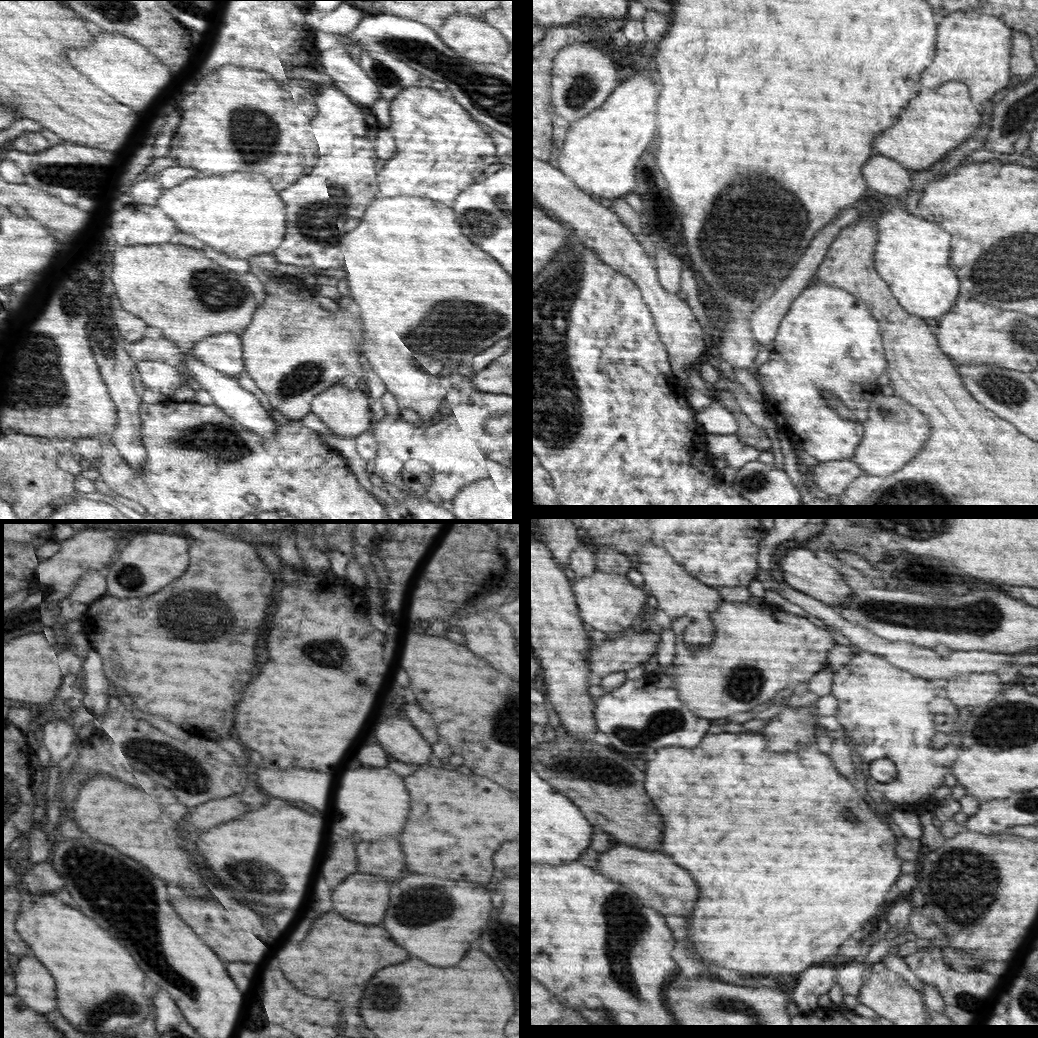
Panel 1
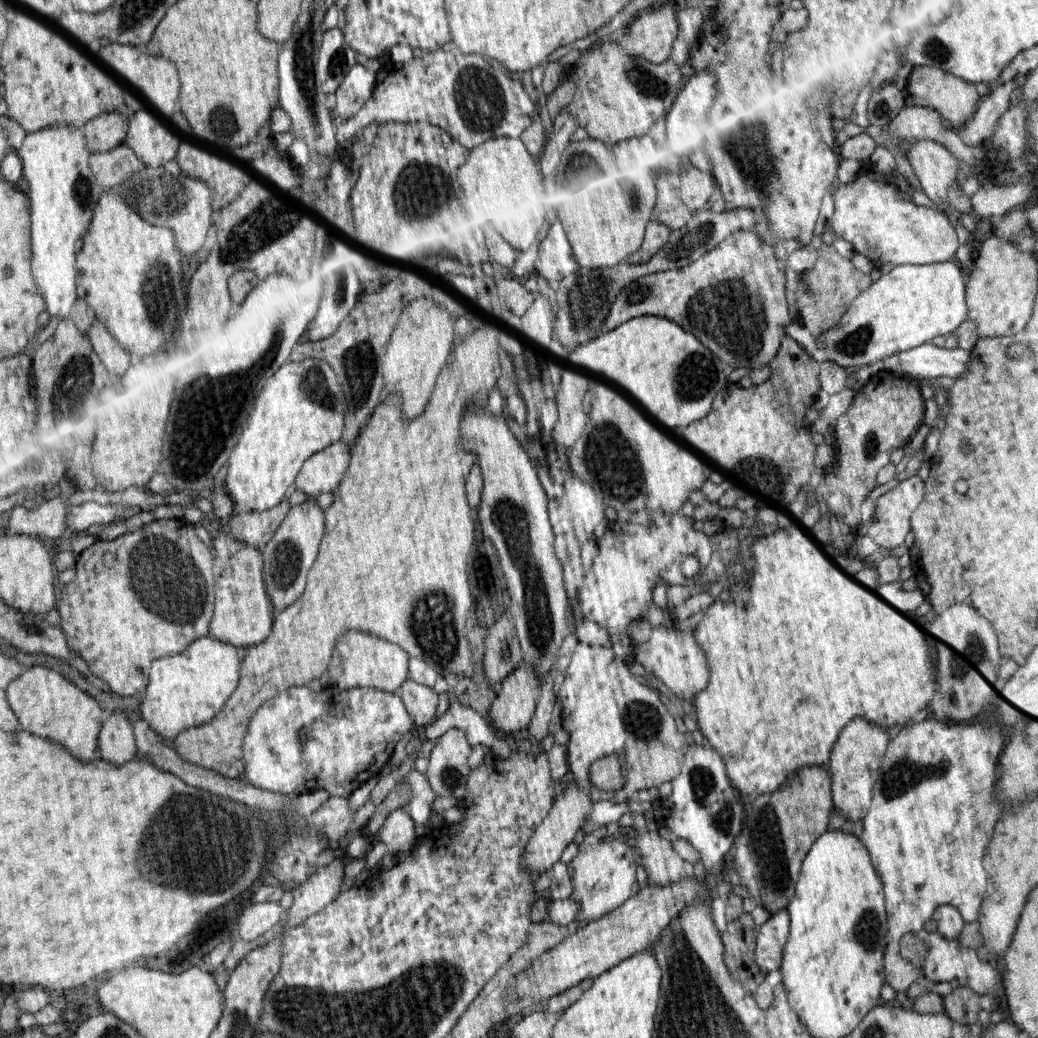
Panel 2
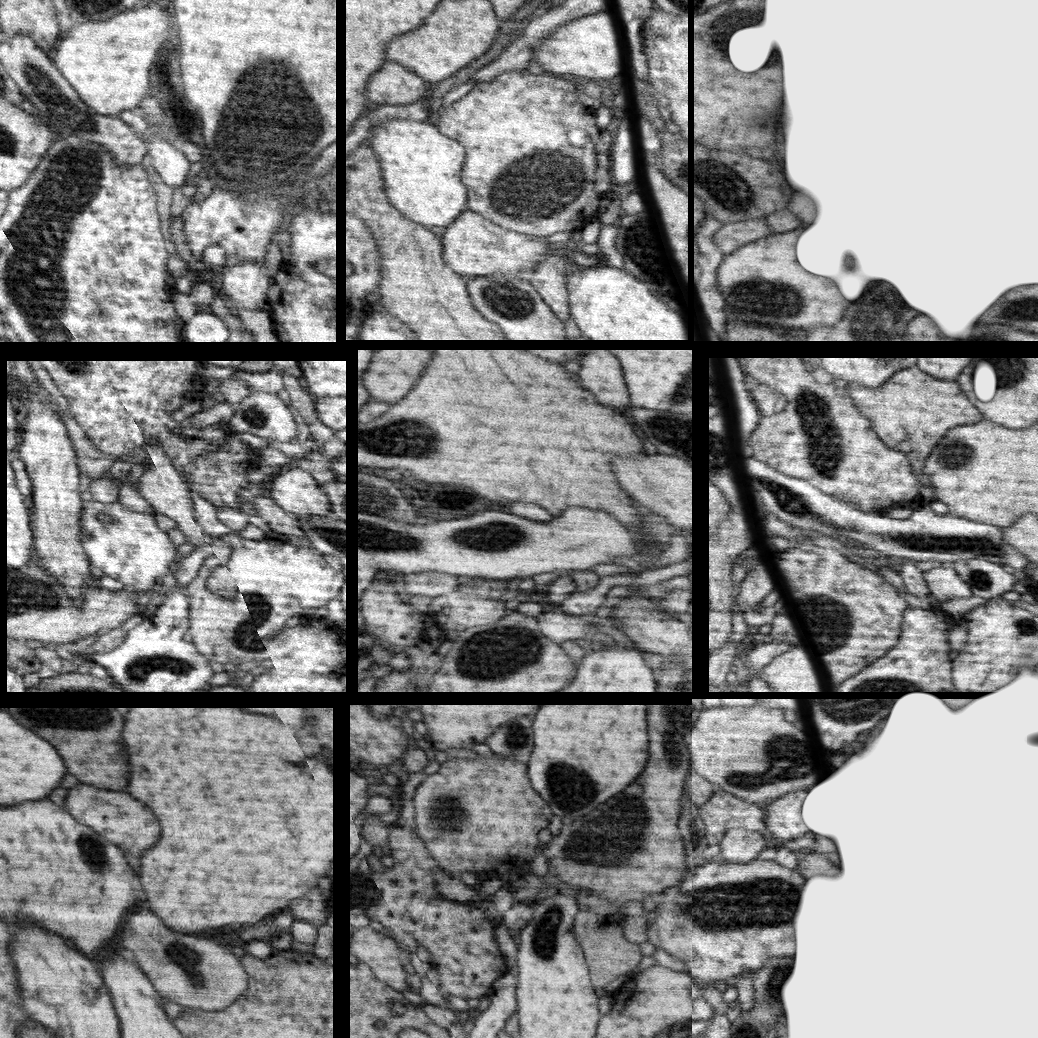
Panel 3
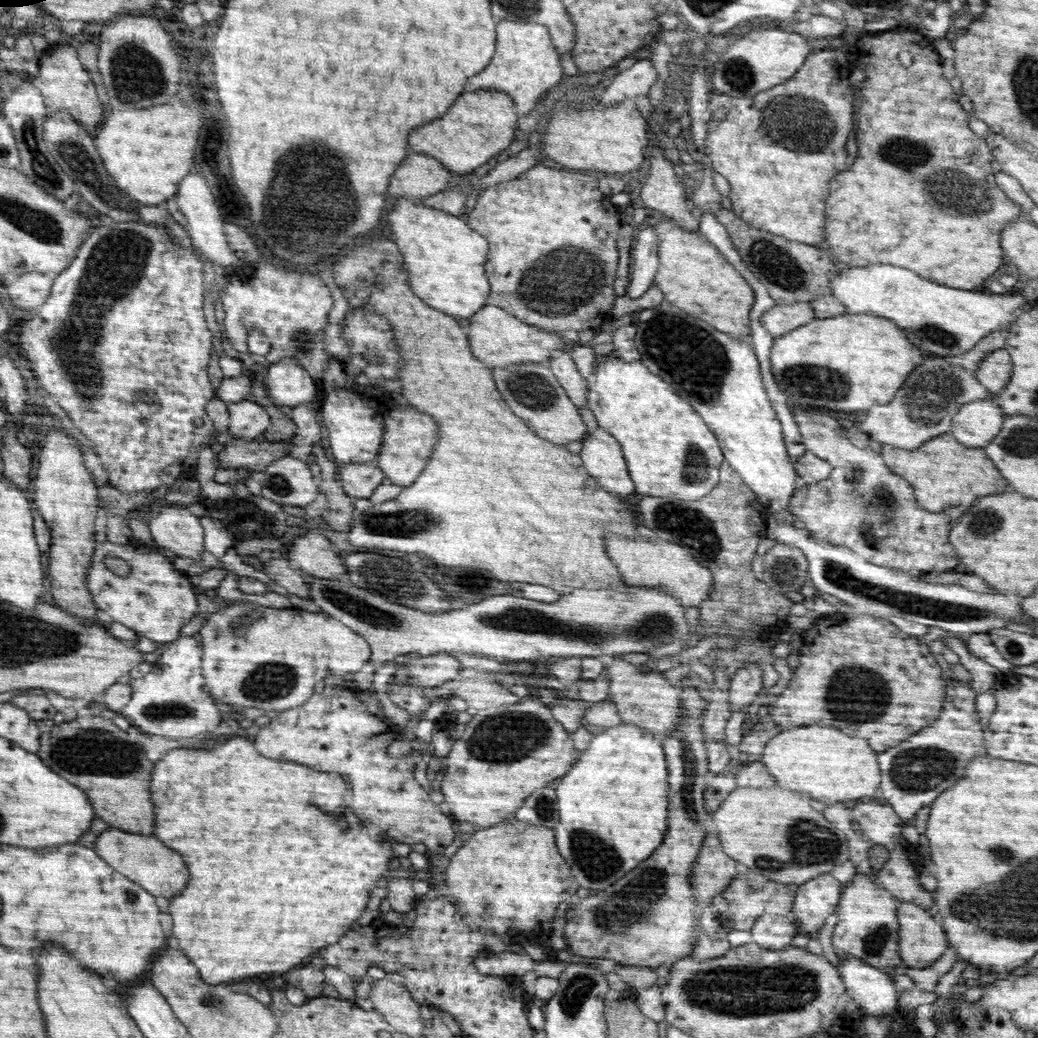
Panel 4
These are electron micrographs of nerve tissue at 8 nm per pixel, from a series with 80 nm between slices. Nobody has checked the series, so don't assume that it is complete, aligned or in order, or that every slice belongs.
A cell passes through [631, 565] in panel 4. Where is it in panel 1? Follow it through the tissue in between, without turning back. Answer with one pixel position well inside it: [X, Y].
[127, 72]

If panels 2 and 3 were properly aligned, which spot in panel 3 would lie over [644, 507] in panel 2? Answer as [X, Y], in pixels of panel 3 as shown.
[452, 668]

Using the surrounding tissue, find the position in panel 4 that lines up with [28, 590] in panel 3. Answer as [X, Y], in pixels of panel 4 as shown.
[45, 639]

